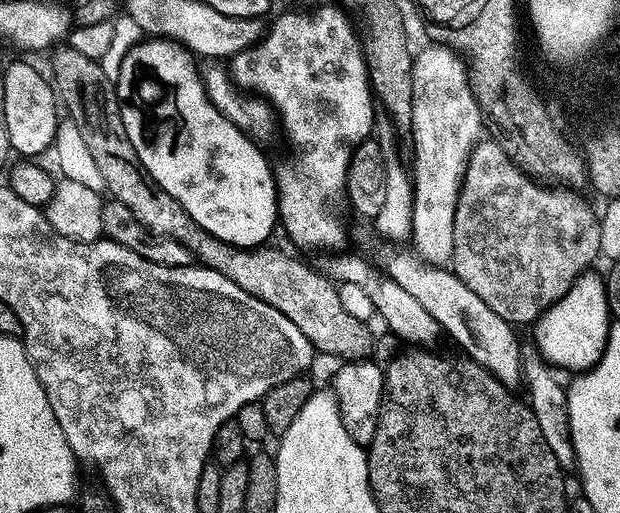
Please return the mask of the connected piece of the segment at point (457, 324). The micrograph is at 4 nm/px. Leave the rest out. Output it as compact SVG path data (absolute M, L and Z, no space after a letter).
M407 250L407 252L388 253L384 272L385 275L396 282L396 286L404 286L404 290L408 290L408 294L412 294L412 298L416 298L416 302L420 302L420 306L424 306L424 310L428 310L428 314L432 314L432 318L436 318L439 329L445 335L447 332L466 351L463 353L469 359L475 360L480 366L484 366L496 379L511 390L517 389L517 384L519 386L523 383L522 362L524 352L522 348L518 349L518 338L514 334L516 332L515 325L510 324L504 318L500 318L500 314L496 314L496 310L490 309L477 294L472 294L472 290L468 290L468 286L464 286L464 282L460 282L460 278L454 275L453 271L442 266L428 264L421 257L415 255L413 251Z

